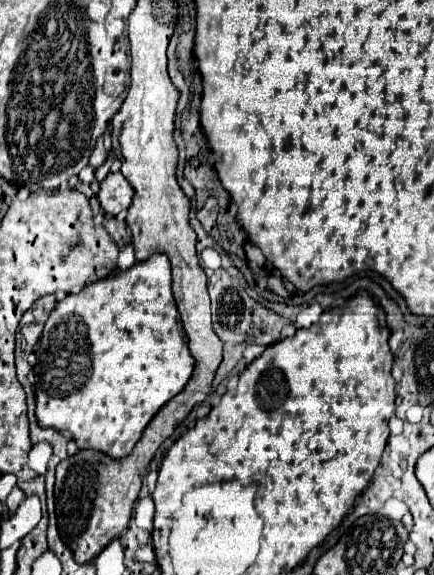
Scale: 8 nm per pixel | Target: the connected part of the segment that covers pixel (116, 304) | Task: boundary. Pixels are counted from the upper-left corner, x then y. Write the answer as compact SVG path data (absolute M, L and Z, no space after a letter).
M158 254L152 256L146 262L138 262L134 268L130 270L120 270L118 274L112 274L100 282L88 284L84 286L78 294L70 294L66 296L62 302L56 304L56 308L50 312L42 336L38 340L38 346L34 350L36 356L36 364L34 364L34 376L36 376L36 384L34 384L34 392L36 392L36 418L38 418L38 426L42 428L54 428L58 432L70 432L72 440L76 442L76 446L80 450L98 450L114 460L124 458L132 452L132 448L136 446L136 442L140 440L144 428L148 426L148 422L154 418L154 414L170 400L174 398L178 392L182 392L182 388L186 386L186 382L190 380L190 374L194 370L194 358L188 352L188 344L184 340L184 332L178 320L178 310L174 304L174 296L172 296L172 276L170 276L170 262L166 260L166 256Z

